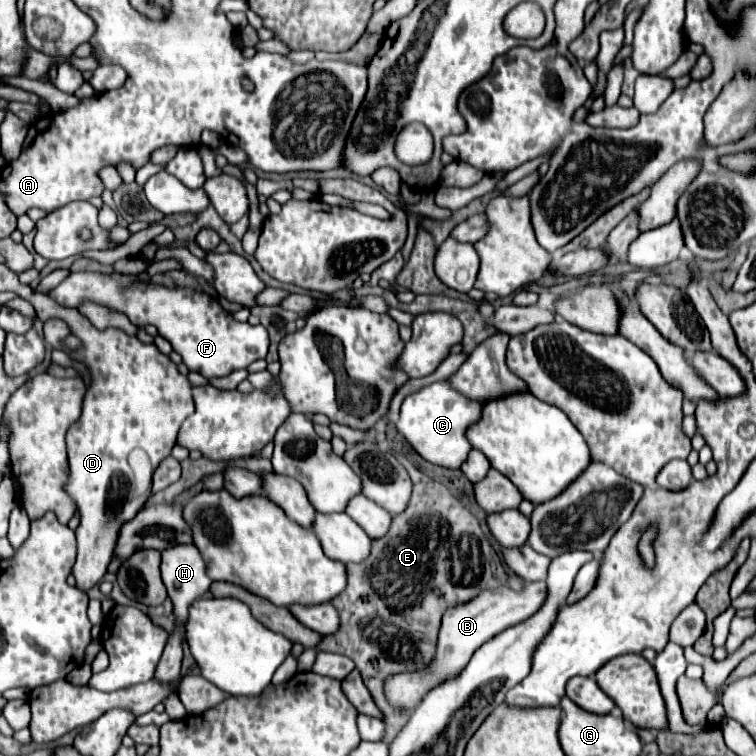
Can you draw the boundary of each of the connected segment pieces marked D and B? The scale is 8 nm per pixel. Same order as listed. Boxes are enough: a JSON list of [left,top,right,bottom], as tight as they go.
[[24,287,194,593],[384,581,546,711]]

